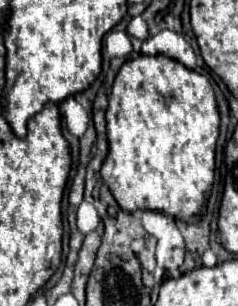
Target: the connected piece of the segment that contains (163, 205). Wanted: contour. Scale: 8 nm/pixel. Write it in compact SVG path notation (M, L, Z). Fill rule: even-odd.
M168 56L128 58L108 100L108 156L100 175L126 212L160 210L194 222L214 182L214 148L220 116L210 80Z

